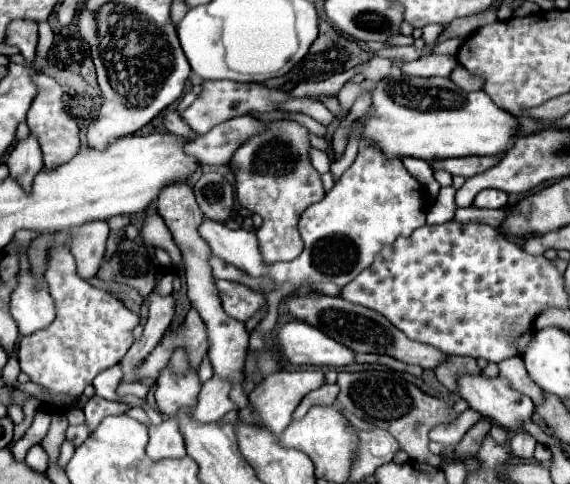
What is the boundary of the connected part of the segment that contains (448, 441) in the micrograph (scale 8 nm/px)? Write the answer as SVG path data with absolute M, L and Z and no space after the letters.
M468 409L468 411L464 411L454 423L434 427L434 429L430 431L430 441L442 443L442 445L448 449L448 453L452 455L454 449L456 449L456 445L458 445L460 439L464 437L464 433L466 433L472 425L476 425L478 421L480 421L480 413Z

